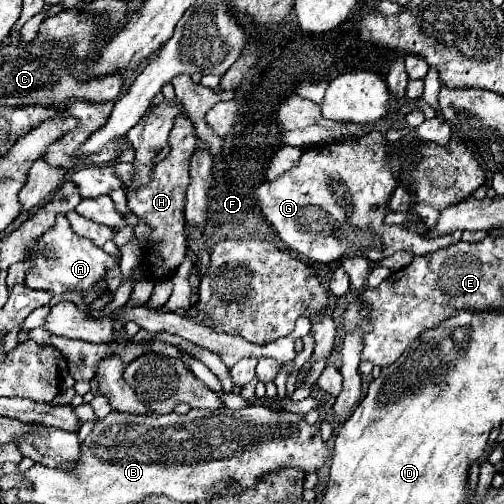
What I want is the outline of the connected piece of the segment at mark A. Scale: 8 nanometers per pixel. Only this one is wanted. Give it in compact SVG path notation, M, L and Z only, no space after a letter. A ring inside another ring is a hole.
M58 216L56 218L56 226L44 234L42 242L50 248L48 256L30 256L32 260L32 270L26 276L26 286L34 288L34 290L46 290L54 296L62 296L64 292L76 290L76 292L86 292L86 290L94 290L94 286L98 282L102 282L108 274L108 270L112 270L118 264L118 258L106 254L100 246L94 246L88 238L78 236L66 216Z

